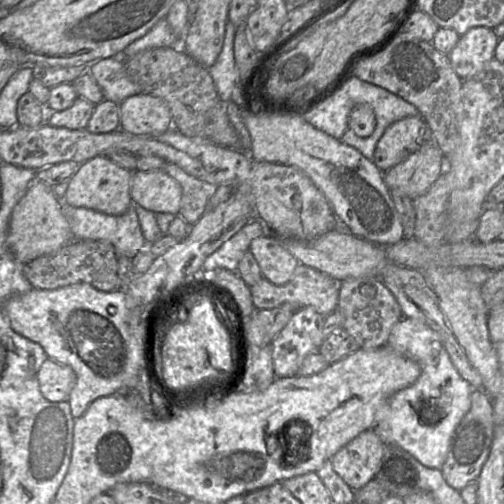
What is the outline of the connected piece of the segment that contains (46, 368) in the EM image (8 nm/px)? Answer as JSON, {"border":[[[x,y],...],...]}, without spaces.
{"border":[[[51,358],[40,367],[38,372],[40,392],[50,402],[67,401],[76,383],[76,374],[70,366]]]}

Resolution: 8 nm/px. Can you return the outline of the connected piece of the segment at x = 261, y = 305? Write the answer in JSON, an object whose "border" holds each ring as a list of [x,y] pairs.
{"border":[[[299,263],[286,284],[275,285],[263,277],[250,289],[255,309],[273,309],[281,305],[292,305],[295,310],[299,310],[305,306],[313,306],[323,316],[327,316],[338,308],[340,282],[324,272]]]}

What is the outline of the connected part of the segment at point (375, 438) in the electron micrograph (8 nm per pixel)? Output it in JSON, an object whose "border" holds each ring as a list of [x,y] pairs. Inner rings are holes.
{"border":[[[367,429],[332,457],[334,471],[353,489],[362,488],[380,469],[387,445],[373,429]]]}

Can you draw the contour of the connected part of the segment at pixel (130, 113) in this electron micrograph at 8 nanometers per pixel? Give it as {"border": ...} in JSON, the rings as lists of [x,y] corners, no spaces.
{"border":[[[139,93],[119,104],[119,125],[132,134],[160,134],[172,127],[171,113],[161,98]]]}

